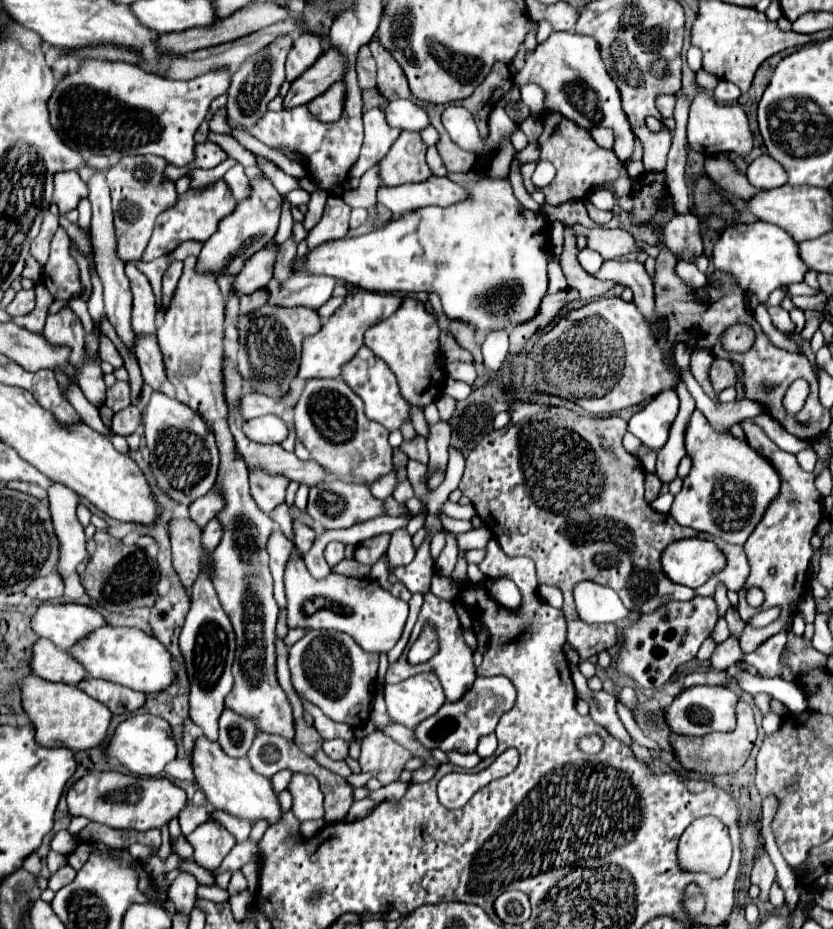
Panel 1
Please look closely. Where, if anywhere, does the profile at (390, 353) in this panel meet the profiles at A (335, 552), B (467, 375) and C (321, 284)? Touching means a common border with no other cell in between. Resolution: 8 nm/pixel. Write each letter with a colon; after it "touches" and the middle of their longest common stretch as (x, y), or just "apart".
A: apart
B: touches (444, 371)
C: apart

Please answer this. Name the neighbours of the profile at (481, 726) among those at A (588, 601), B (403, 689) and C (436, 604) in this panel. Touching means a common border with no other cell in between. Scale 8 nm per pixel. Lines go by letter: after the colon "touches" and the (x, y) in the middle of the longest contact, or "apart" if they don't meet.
A: apart
B: touches (430, 715)
C: touches (463, 694)

